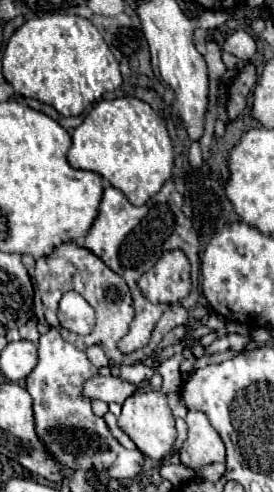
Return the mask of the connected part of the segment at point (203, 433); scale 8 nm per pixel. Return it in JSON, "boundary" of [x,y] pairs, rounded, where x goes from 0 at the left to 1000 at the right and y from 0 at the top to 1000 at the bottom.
{"boundary":[[[686,835],[686,892],[657,913],[657,941],[730,957],[766,941],[818,941],[818,900],[759,848],[730,835]]]}

